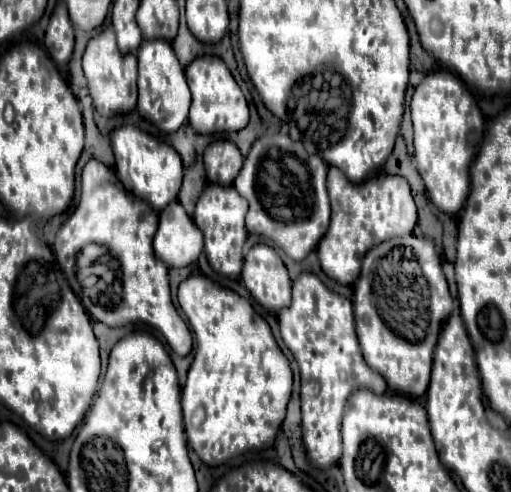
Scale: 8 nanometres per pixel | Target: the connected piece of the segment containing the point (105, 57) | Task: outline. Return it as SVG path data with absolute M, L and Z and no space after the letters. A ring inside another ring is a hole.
M113 27L95 35L83 55L83 71L87 77L87 87L93 97L93 105L105 117L115 113L131 111L137 105L137 65L133 53L119 53Z

